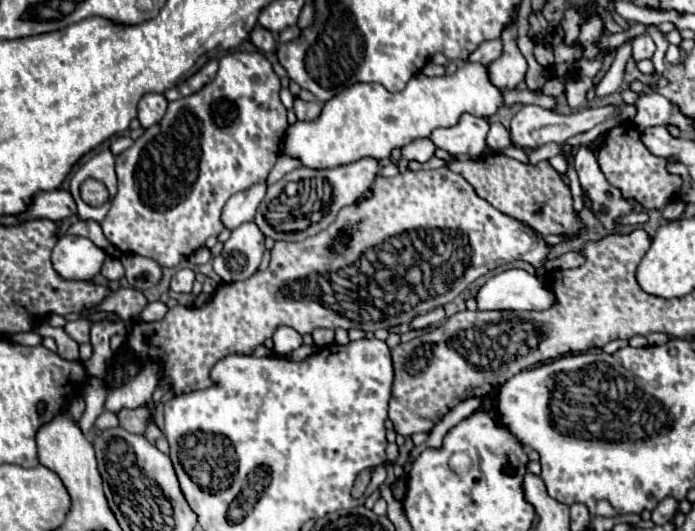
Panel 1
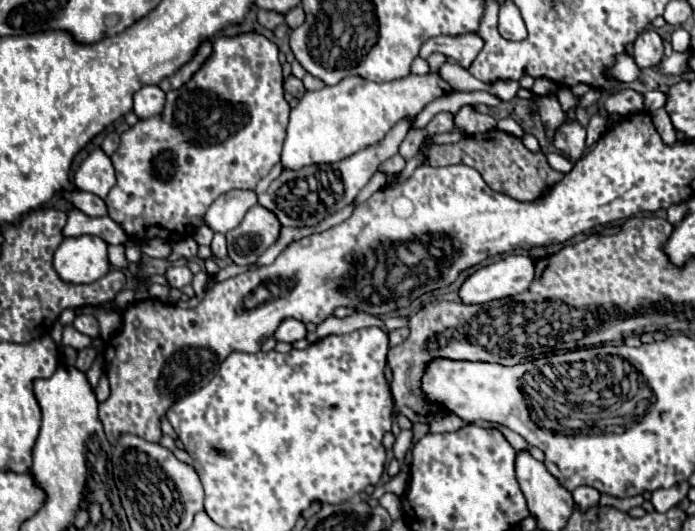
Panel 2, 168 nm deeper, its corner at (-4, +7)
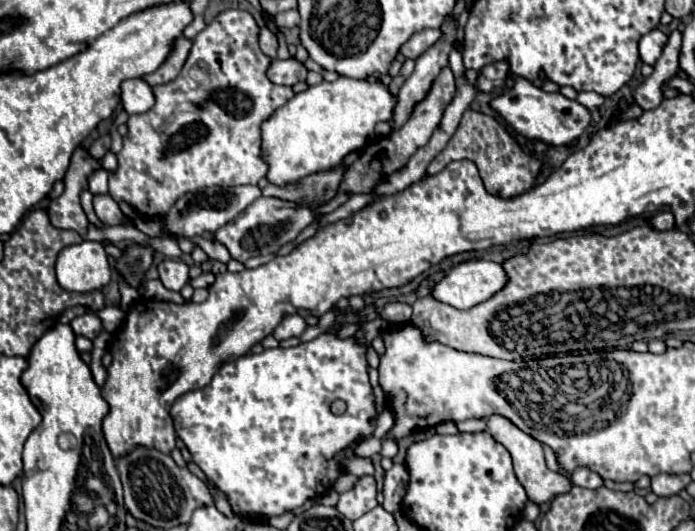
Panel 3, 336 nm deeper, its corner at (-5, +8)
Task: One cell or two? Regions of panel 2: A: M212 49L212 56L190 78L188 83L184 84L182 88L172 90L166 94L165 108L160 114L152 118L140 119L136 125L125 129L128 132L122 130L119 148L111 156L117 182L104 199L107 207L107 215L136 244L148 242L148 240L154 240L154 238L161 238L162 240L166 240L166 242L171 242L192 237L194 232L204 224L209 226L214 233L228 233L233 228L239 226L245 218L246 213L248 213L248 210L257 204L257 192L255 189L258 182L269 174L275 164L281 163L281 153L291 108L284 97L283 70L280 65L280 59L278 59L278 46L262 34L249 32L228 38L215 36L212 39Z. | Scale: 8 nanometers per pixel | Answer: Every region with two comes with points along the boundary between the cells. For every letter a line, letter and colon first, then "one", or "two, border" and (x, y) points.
A: two, border (254, 190), (236, 188), (222, 193), (207, 208), (203, 216), (205, 223)

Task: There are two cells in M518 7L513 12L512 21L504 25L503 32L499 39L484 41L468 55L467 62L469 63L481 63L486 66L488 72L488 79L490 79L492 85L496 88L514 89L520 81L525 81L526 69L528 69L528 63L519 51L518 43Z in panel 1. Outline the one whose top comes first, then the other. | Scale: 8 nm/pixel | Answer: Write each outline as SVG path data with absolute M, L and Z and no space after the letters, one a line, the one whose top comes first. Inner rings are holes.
M518 7L513 12L512 21L504 25L500 35L502 40L503 53L498 59L485 65L488 72L488 79L496 88L514 89L520 81L525 81L528 63L519 51L518 43Z
M502 40L484 41L468 55L467 62L489 65L492 61L498 59L501 53L503 53Z

